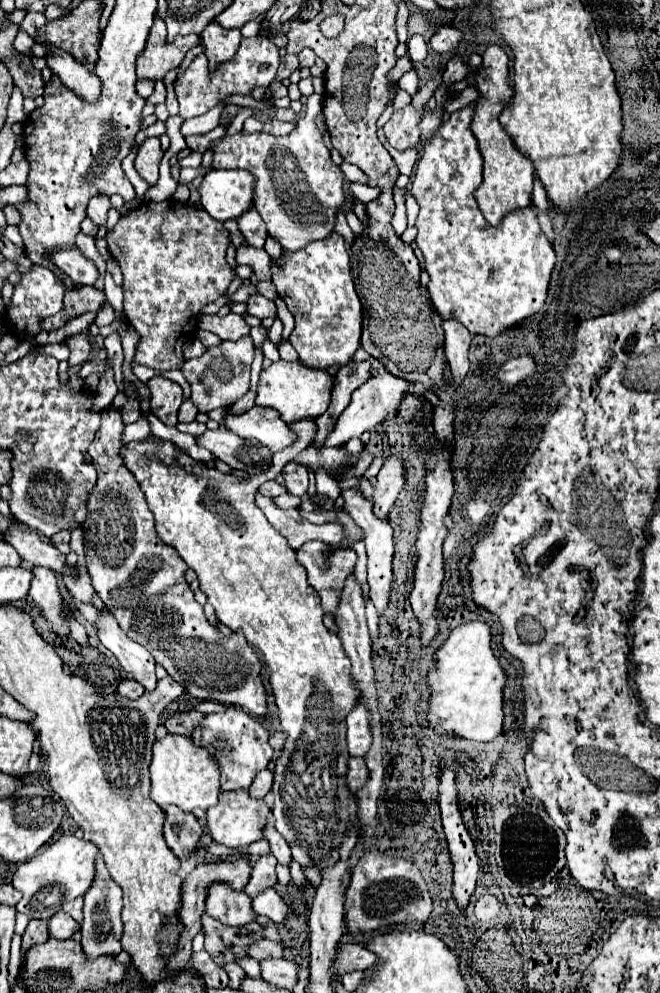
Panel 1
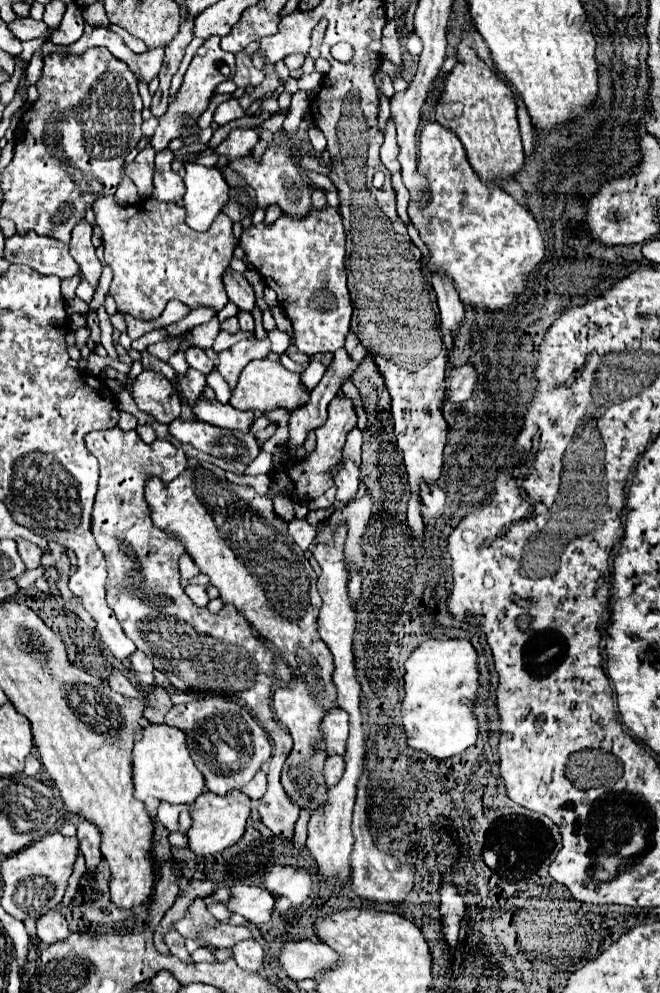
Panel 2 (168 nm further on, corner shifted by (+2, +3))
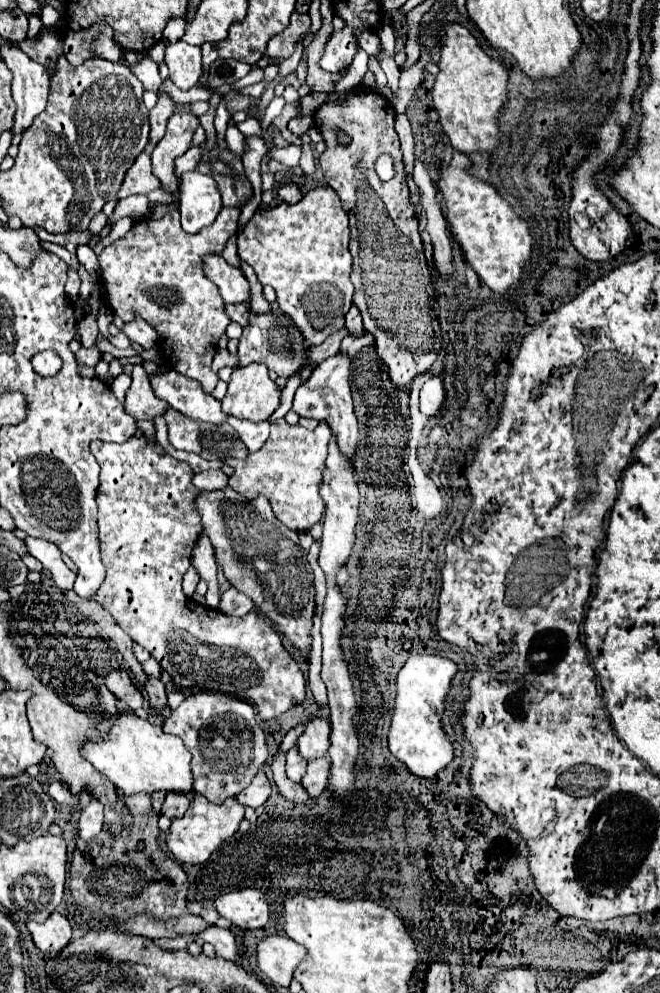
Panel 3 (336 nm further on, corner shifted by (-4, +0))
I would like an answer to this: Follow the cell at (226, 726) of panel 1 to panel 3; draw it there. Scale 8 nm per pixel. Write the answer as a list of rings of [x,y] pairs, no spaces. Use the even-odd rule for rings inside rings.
[[[199,691],[187,695],[185,701],[165,719],[163,731],[179,735],[185,747],[191,751],[193,791],[211,803],[223,803],[227,797],[237,797],[269,757],[265,735],[259,727],[255,709],[249,703],[225,693]]]

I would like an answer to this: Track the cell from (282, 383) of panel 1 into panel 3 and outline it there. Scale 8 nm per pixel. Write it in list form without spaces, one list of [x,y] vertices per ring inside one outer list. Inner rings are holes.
[[[261,363],[237,367],[229,379],[229,391],[223,397],[223,411],[237,419],[261,423],[279,407],[281,391],[269,379],[269,371]]]

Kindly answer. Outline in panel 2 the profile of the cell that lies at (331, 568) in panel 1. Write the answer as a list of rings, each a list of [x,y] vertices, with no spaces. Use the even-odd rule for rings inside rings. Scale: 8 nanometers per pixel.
[[[293,518],[289,522],[289,536],[299,544],[299,548],[309,548],[315,538],[315,528],[307,520]]]

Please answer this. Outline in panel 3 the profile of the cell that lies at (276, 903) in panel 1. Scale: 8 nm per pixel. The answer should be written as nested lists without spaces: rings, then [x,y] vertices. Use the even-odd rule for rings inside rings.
[[[241,889],[221,895],[215,899],[215,909],[239,929],[259,929],[265,927],[269,919],[269,905],[265,895],[257,889]]]

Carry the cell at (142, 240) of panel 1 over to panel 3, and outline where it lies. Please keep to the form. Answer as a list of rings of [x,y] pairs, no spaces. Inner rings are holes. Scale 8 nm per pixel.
[[[225,207],[221,209],[221,213],[217,215],[215,223],[203,227],[203,231],[189,235],[181,229],[179,225],[179,217],[175,209],[169,209],[159,221],[155,219],[141,219],[137,223],[133,223],[133,227],[129,229],[129,233],[121,239],[117,239],[113,245],[105,247],[99,253],[99,267],[101,267],[101,275],[99,275],[99,283],[105,289],[105,301],[111,303],[113,313],[117,317],[121,317],[125,323],[133,321],[133,317],[141,317],[145,319],[157,333],[159,333],[159,346],[167,364],[173,370],[201,383],[206,393],[211,393],[219,381],[219,377],[211,371],[211,364],[217,343],[221,339],[221,335],[225,333],[227,325],[229,325],[229,317],[223,309],[223,299],[219,295],[219,289],[203,275],[201,269],[201,259],[205,255],[211,253],[221,253],[227,239],[231,235],[237,233],[237,221],[239,221],[239,209],[237,207]]]

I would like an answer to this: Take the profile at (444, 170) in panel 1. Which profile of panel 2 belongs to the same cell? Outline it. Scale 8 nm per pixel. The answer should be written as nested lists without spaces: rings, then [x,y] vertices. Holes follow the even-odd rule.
[[[429,120],[421,130],[417,170],[427,180],[429,200],[427,202],[411,200],[409,218],[429,250],[429,264],[437,266],[439,272],[445,272],[445,276],[453,280],[463,306],[499,310],[513,304],[525,290],[527,276],[545,256],[545,242],[531,212],[519,202],[515,202],[501,188],[497,186],[491,188],[489,184],[483,184],[477,172],[473,172],[465,156],[465,148],[457,140],[457,134],[437,124],[435,120]]]

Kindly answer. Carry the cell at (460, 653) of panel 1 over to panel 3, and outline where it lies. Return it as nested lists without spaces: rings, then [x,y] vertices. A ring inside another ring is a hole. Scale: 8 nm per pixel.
[[[415,655],[403,665],[397,675],[397,695],[393,721],[389,727],[389,751],[399,759],[407,771],[415,777],[429,779],[453,759],[453,747],[441,729],[441,715],[445,705],[445,695],[449,693],[451,679],[457,673],[457,665],[449,659],[437,655]]]

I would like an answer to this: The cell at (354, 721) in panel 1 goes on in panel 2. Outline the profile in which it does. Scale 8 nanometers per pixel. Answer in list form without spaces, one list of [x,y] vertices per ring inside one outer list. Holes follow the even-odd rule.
[[[333,708],[323,718],[321,728],[323,728],[325,752],[327,754],[343,754],[345,742],[347,742],[347,736],[349,736],[349,714],[345,710]]]

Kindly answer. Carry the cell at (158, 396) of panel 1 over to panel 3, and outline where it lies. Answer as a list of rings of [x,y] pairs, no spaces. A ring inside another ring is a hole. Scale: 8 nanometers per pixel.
[[[135,365],[131,377],[133,377],[133,383],[127,389],[125,403],[123,403],[129,415],[135,419],[147,419],[147,421],[151,421],[157,415],[163,415],[169,409],[169,405],[159,397],[155,397],[145,369],[141,365]]]

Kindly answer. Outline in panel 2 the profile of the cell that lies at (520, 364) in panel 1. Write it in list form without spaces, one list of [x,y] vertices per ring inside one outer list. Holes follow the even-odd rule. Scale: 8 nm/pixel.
[[[465,364],[463,368],[453,370],[447,376],[447,398],[445,404],[449,402],[465,402],[471,398],[477,386],[477,368],[473,364]]]

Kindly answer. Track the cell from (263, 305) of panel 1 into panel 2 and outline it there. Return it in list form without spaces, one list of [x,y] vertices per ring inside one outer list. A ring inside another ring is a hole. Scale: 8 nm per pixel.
[[[227,270],[223,274],[223,282],[227,288],[227,296],[231,302],[235,302],[239,306],[239,310],[247,310],[251,312],[255,308],[255,292],[253,286],[243,278],[243,274]]]

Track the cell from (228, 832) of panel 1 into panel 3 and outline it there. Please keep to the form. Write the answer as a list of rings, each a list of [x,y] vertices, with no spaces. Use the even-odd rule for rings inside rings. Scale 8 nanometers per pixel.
[[[193,795],[191,805],[187,809],[187,813],[175,821],[171,821],[171,827],[167,831],[167,847],[173,853],[173,857],[179,863],[205,863],[209,859],[209,855],[223,843],[227,841],[237,829],[239,829],[239,821],[243,819],[243,805],[237,803],[237,799],[227,799],[221,805],[213,805],[209,803],[203,795]]]

